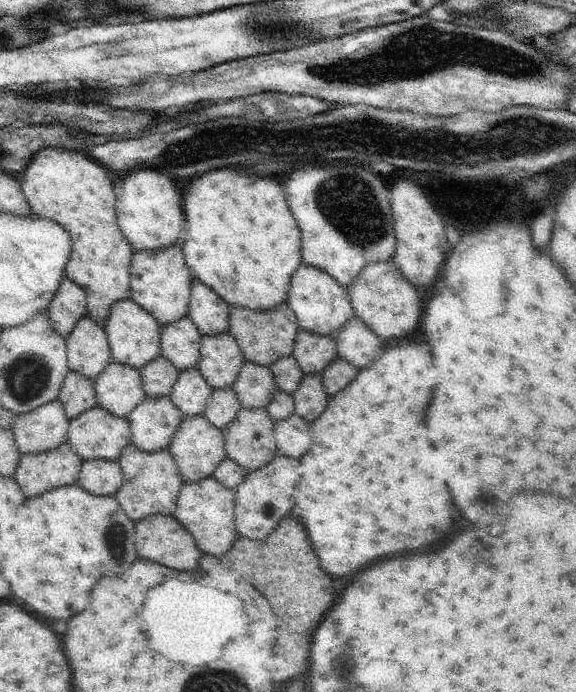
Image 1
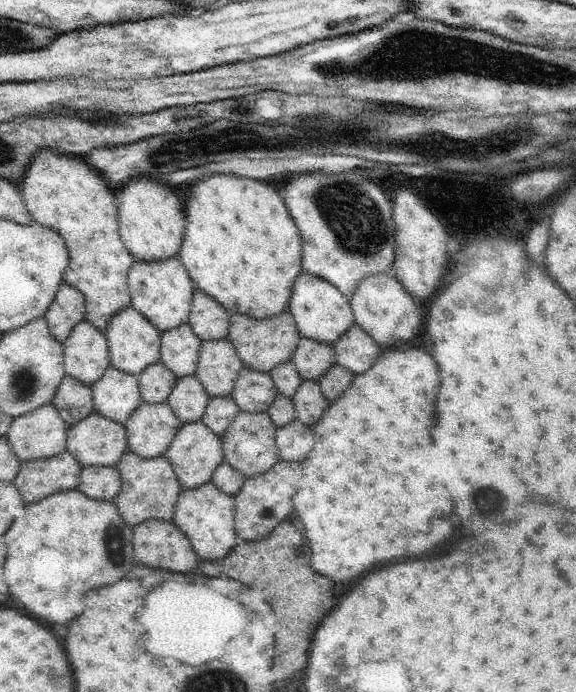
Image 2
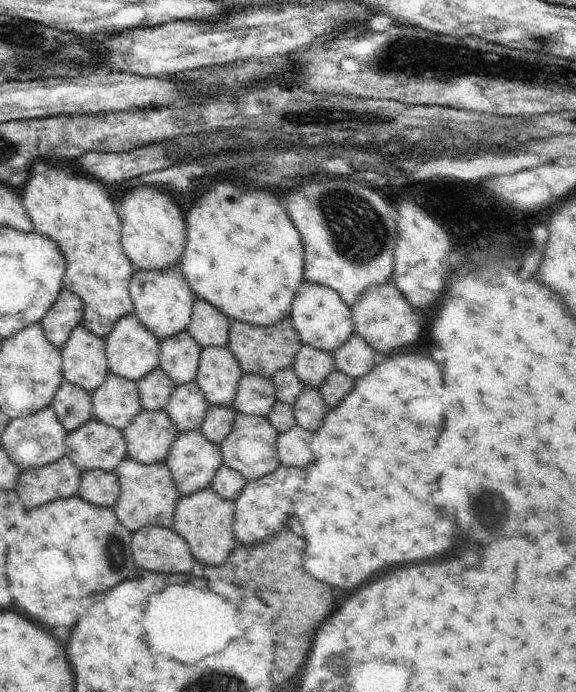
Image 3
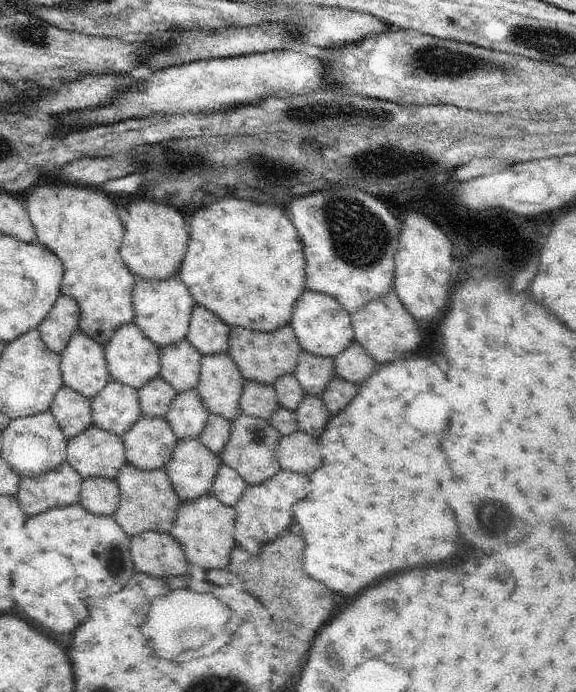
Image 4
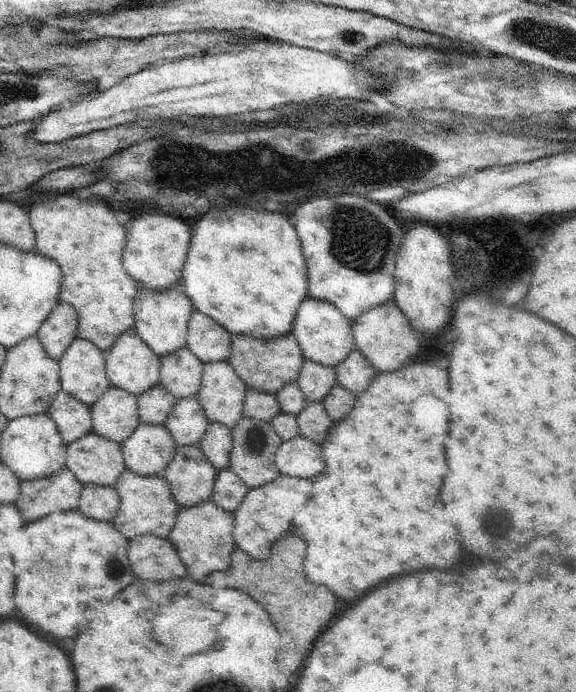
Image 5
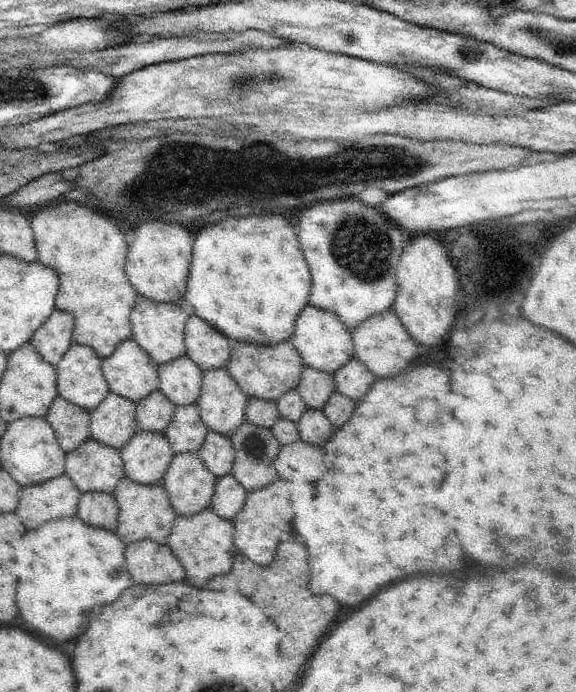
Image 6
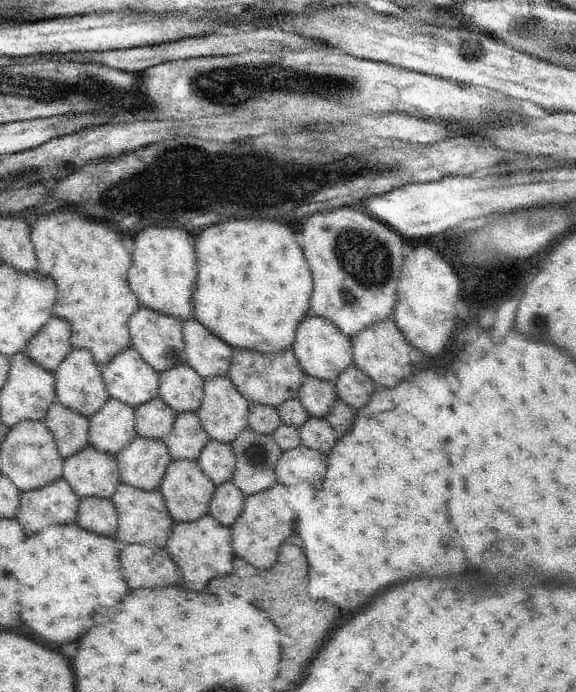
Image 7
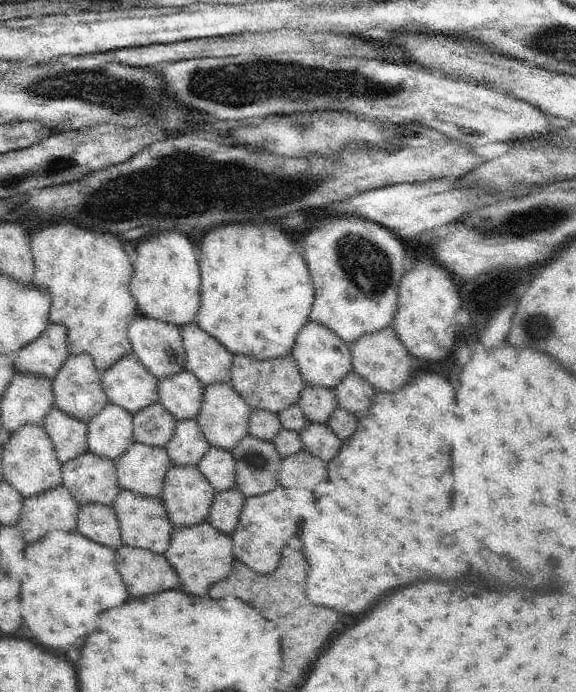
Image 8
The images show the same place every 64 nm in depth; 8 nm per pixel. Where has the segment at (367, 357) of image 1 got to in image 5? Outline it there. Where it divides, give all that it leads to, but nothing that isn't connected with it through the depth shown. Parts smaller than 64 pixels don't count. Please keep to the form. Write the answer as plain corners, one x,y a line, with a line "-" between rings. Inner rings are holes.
356,348
352,349
335,368
337,382
356,396
362,394
362,390
366,390
372,378
376,378
374,372
376,370
371,362

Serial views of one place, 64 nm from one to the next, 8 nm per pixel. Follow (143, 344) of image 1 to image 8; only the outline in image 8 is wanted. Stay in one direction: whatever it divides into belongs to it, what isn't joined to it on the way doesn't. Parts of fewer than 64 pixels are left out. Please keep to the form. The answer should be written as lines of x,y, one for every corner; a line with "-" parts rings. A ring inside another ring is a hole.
133,353
120,358
112,368
104,371
102,380
109,403
132,416
159,401
159,382

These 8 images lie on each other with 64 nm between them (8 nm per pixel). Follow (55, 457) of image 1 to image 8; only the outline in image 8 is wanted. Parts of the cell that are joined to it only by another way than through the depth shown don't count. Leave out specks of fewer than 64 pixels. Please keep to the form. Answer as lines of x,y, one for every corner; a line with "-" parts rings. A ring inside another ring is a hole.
63,484
24,499
18,520
25,541
38,542
53,530
71,531
77,528
80,504

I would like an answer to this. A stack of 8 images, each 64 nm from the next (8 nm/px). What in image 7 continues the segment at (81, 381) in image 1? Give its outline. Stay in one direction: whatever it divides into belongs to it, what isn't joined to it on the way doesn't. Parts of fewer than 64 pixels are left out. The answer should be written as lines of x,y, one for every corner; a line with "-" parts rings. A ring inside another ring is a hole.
58,402
50,406
44,424
52,432
58,452
64,460
89,445
89,419

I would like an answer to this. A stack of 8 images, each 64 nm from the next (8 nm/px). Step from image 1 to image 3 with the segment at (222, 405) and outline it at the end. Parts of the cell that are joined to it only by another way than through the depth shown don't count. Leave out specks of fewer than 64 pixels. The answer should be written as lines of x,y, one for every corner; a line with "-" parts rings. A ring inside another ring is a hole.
209,406
204,416
200,432
204,438
208,438
212,444
221,445
230,434
238,411
230,406

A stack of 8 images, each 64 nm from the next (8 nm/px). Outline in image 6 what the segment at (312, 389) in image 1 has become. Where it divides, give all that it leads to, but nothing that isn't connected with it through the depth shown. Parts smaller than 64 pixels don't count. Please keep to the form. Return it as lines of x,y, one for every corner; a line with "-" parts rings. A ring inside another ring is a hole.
307,409
297,424
300,439
312,446
324,448
326,442
333,435
333,424
326,418
323,410

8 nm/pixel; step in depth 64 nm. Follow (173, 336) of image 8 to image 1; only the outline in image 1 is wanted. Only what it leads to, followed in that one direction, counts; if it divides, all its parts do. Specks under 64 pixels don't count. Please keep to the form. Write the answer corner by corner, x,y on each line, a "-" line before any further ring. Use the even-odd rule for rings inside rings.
170,245
159,249
134,250
130,263
131,297
150,311
163,327
189,314
189,298
194,282
182,248

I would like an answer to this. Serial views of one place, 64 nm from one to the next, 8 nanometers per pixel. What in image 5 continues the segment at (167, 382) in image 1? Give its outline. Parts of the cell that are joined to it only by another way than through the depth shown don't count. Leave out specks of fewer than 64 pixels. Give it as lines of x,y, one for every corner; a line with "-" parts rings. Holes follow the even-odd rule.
162,384
145,390
137,400
140,422
164,423
173,409
175,399
175,396

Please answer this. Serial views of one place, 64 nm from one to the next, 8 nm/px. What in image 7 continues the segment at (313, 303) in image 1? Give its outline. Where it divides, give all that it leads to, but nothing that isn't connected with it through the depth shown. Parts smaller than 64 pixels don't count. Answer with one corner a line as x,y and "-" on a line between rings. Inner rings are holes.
308,314
306,318
302,318
302,322
298,324
298,330
296,330
292,349
305,376
314,376
322,382
335,382
338,375
353,362
351,338
346,336
333,320
326,317
318,318
318,316

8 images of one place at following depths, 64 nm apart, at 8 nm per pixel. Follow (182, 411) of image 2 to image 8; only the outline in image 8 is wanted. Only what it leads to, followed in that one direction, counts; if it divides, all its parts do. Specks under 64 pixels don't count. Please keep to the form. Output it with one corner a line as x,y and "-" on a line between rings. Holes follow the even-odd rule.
196,420
177,422
165,450
173,466
199,466
204,454
211,448

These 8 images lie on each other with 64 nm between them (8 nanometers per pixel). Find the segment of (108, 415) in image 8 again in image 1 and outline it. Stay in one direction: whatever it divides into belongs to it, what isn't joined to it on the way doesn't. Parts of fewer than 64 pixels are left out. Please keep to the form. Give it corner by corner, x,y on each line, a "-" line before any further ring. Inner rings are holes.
112,361
95,379
97,404
119,417
127,417
146,396
138,367

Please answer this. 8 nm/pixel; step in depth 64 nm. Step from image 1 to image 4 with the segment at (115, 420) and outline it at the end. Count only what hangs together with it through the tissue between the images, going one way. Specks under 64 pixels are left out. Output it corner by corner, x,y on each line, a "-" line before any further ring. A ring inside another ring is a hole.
91,424
86,430
67,440
65,458
86,477
116,479
125,460
124,441
114,433

